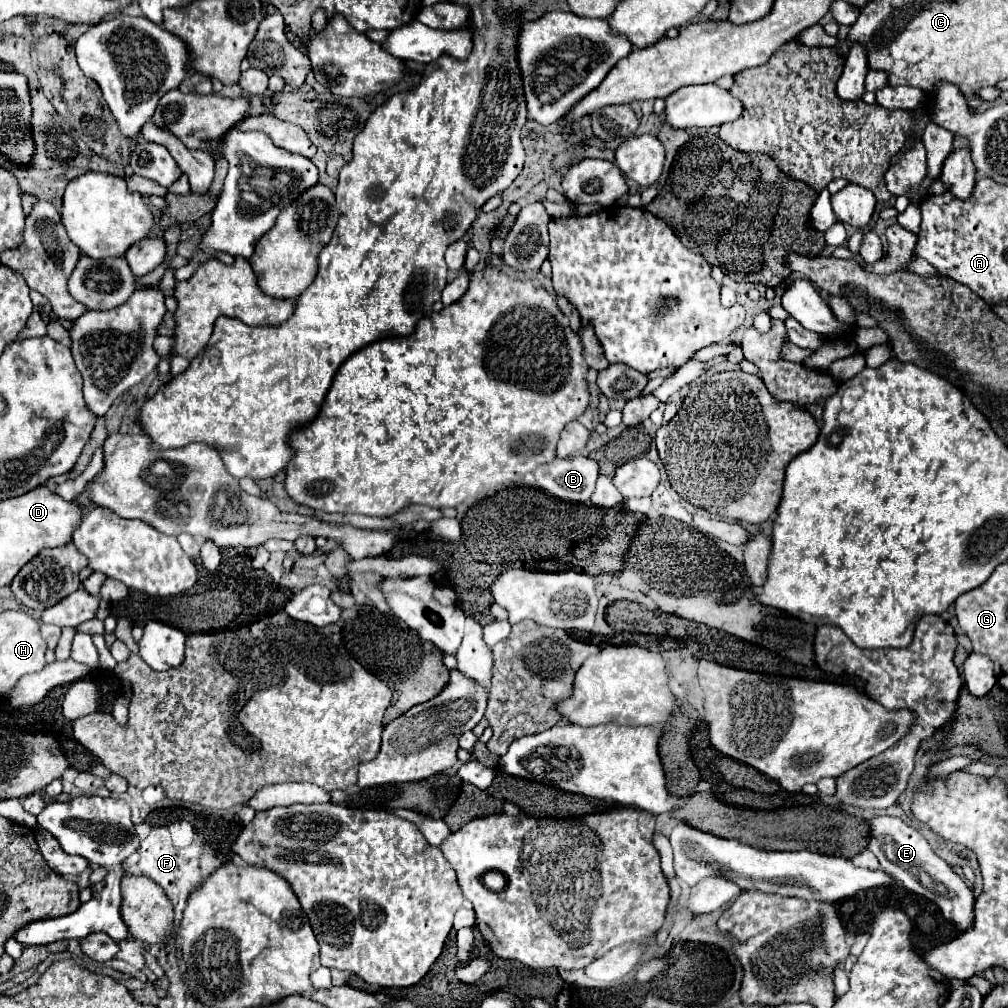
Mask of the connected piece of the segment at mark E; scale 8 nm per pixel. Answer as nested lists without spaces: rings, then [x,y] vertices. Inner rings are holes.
[[[882,815],[866,819],[866,823],[870,827],[868,849],[878,857],[882,869],[896,877],[908,891],[936,903],[944,919],[950,921],[958,931],[968,931],[974,923],[974,893],[966,887],[962,877],[956,875],[952,867],[930,849],[928,841],[902,819]]]

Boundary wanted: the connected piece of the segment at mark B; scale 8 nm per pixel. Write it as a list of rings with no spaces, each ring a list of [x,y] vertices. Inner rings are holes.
[[[578,455],[568,459],[554,459],[534,471],[536,485],[562,501],[586,503],[598,479],[598,463],[590,457]]]

